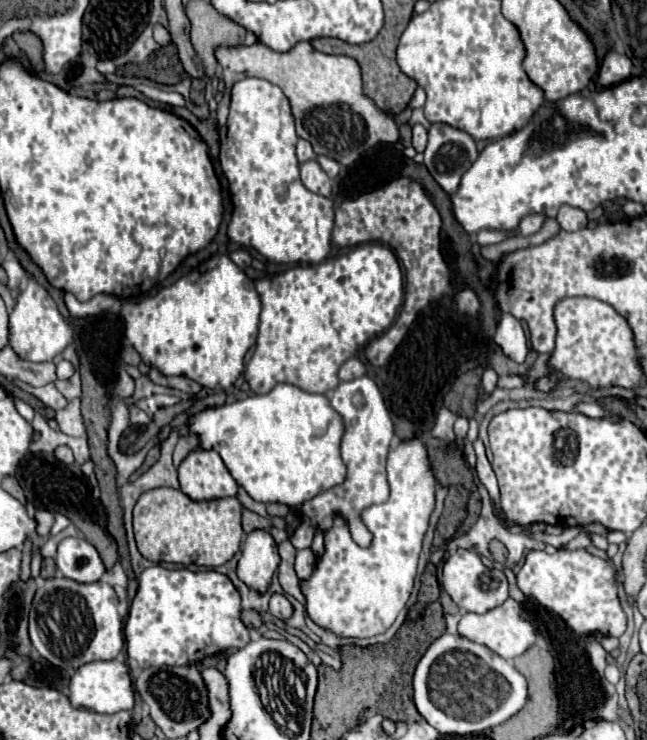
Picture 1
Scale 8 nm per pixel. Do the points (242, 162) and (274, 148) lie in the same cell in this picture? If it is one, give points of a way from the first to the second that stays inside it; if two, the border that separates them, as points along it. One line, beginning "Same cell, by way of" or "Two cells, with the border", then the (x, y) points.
Same cell, by way of (261, 136)

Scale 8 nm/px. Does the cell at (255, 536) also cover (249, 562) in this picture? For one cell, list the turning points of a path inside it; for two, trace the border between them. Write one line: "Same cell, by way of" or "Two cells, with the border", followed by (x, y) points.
Same cell, by way of (252, 549)

